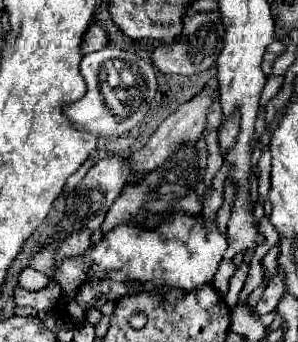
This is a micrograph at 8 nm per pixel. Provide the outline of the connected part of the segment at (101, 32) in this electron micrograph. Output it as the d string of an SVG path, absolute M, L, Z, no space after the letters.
M92 24L88 28L88 32L84 34L84 42L82 42L82 54L88 52L96 52L102 50L108 44L108 34L100 24Z

